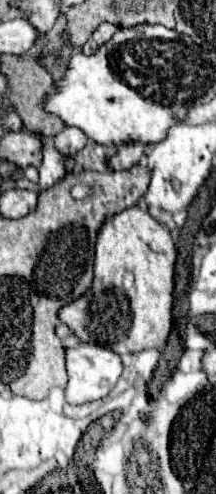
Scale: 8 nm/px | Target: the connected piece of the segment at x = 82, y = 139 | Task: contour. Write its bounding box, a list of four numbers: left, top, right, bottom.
[57,127,87,157]

